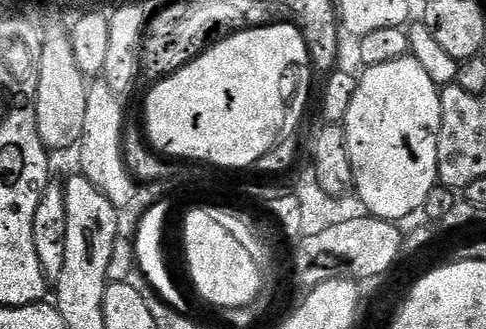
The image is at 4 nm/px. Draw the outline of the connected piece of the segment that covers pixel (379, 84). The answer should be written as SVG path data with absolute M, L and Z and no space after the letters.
M409 55L392 63L380 63L363 68L357 78L358 86L344 120L348 159L352 163L354 189L361 208L380 220L402 223L405 217L421 210L428 191L439 184L436 147L440 131L440 89L428 79L424 67Z

